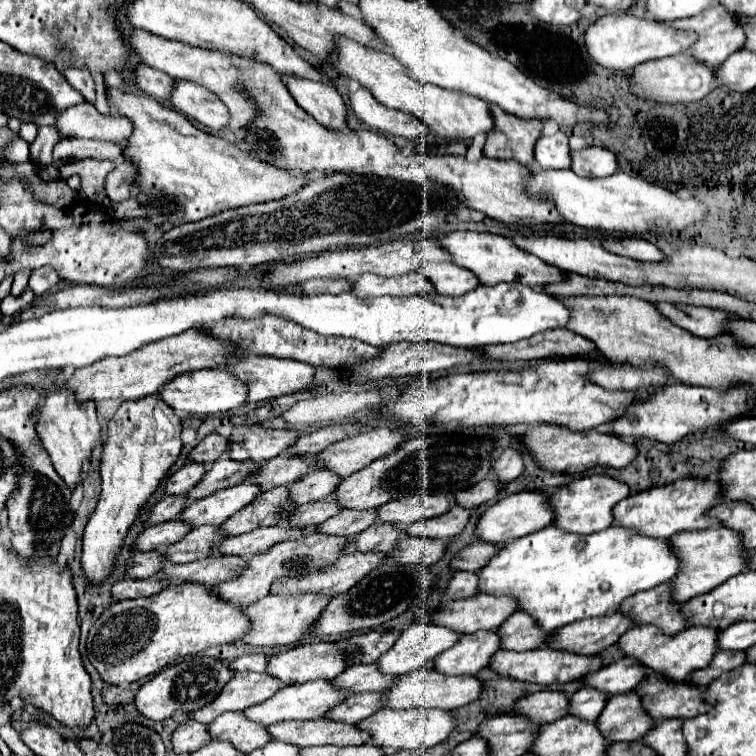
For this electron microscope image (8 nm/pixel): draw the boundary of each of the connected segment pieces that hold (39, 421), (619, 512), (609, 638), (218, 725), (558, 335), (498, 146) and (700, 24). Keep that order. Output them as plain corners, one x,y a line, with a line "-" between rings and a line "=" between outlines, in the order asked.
54,390
44,396
44,404
34,412
36,434
48,452
54,470
64,478
68,488
74,488
82,480
82,462
90,456
96,442
100,442
100,424
96,418
96,404
88,400
86,404
76,402
72,390
=
684,478
666,486
656,486
644,492
636,492
634,496
620,500
612,514
618,526
636,530
638,534
644,534
650,538
666,540
686,530
704,530
704,528
712,528
720,524
716,518
706,516
710,506
718,500
720,500
720,484
716,480
=
606,614
604,618
586,618
572,622
548,634
542,648
572,650
576,654
598,654
616,644
616,640
632,628
634,622
624,614
=
242,712
220,714
216,720
212,720
212,724
208,724
208,734
212,740
232,742
232,746
244,754
264,746
270,740
266,728
256,722
248,722
=
544,330
544,334
534,334
528,340
504,344
504,346
486,346
486,354
504,362
528,362
540,358
570,358
570,356
588,356
598,352
594,342
588,342
576,332
570,330
=
490,106
496,128
488,134
484,156
498,160
516,160
524,166
534,164
534,144
542,136
542,122
516,118
496,106
=
710,6
710,10
702,10
700,14
692,18
682,18
672,22
672,26
678,30
692,30
698,34
698,40
692,44
688,54
696,58
698,62
704,62
704,66
708,68
722,64
730,54
738,52
744,46
744,38
746,38
742,22
736,16
732,16
728,10
724,10
722,6

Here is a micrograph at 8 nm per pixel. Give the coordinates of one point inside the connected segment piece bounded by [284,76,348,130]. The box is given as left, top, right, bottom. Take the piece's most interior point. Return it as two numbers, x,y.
321,101

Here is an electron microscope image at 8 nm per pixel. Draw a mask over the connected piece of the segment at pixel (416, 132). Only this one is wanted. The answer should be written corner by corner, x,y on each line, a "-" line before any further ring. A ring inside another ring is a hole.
358,88
356,92
352,92
350,104
356,116
380,134
392,134
406,140
422,138
428,134
428,126
424,126
424,122
412,118
412,114
382,106
366,88

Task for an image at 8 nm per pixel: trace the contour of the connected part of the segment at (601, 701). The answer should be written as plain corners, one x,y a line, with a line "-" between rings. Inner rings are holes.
580,688
578,692
574,692
570,696
570,706
568,706
568,714
570,716
576,716
580,720
586,720
586,722
594,722
604,704
606,704
606,694
598,692
598,690
592,690
592,688

